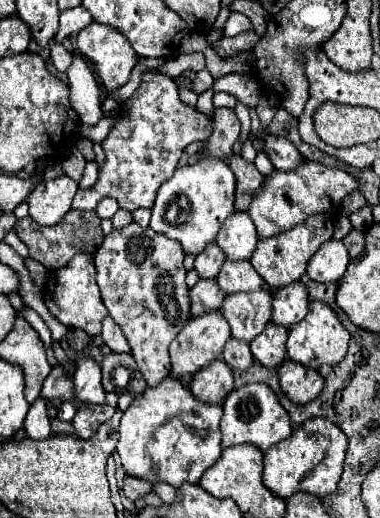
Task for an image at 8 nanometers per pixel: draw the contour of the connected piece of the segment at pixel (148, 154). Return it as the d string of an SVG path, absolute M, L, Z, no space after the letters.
M143 74L139 88L127 102L131 104L129 116L117 116L115 126L103 140L107 162L99 172L95 194L99 198L111 196L123 210L133 212L137 208L153 208L159 186L173 176L183 150L191 142L209 138L213 116L183 104L173 78L161 74Z

